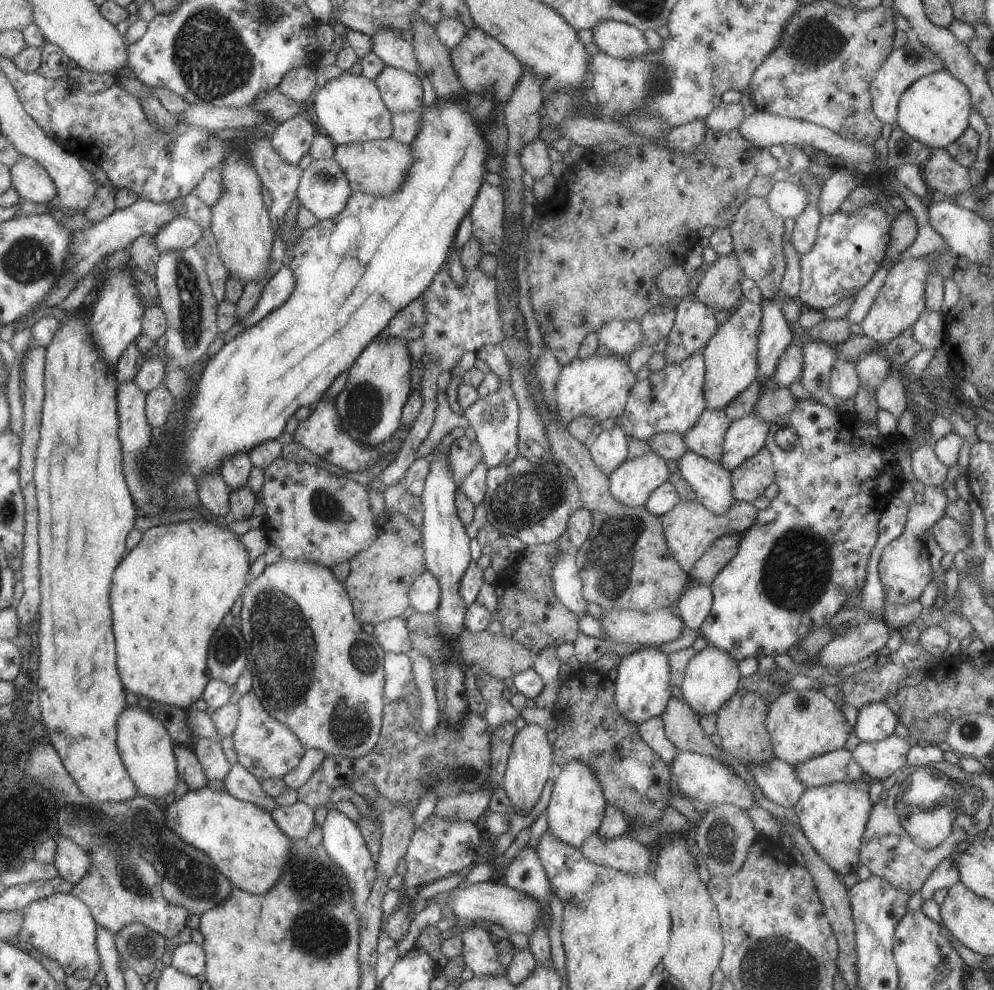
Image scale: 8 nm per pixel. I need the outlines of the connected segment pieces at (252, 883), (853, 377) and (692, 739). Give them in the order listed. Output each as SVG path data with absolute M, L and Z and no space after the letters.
M206 786L197 790L189 789L183 796L168 805L162 805L166 827L185 844L204 852L213 866L223 873L233 887L240 888L254 895L265 894L279 878L284 864L290 855L290 844L293 842L285 836L275 824L271 812L263 810L247 801L236 799L225 790L215 791Z
M838 355L834 358L829 388L837 399L845 400L854 396L856 388L861 382L855 370L855 361L845 360Z
M671 697L660 717L665 736L678 751L699 753L726 764L725 760L719 757L720 747L711 743L699 724L699 716L692 712L685 701Z

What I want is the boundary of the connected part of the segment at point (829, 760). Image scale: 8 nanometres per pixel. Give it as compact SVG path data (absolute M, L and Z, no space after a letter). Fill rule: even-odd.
M835 749L824 755L794 765L797 780L805 787L828 785L839 781L856 781L865 778L861 767L847 749Z

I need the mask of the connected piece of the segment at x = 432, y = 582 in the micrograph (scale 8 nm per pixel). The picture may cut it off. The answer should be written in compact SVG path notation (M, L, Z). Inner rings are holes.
M425 570L415 577L408 590L408 604L415 613L432 613L439 602L440 588L437 579Z

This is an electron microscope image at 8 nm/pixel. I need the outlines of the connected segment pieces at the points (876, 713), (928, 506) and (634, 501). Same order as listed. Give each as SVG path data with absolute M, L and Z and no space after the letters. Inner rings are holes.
M883 701L870 702L858 708L852 730L860 742L876 743L893 732L897 721Z
M945 486L924 487L922 493L923 500L919 503L919 508L913 510L911 518L905 524L905 530L894 538L880 554L878 573L882 584L884 597L889 604L907 604L917 600L923 588L932 580L931 566L929 565L929 553L925 544L925 528L930 528L933 522L941 516L941 510L946 507L948 498L944 493Z
M649 451L624 460L608 474L608 491L621 504L638 507L654 488L668 480L669 475L666 461L656 452Z

